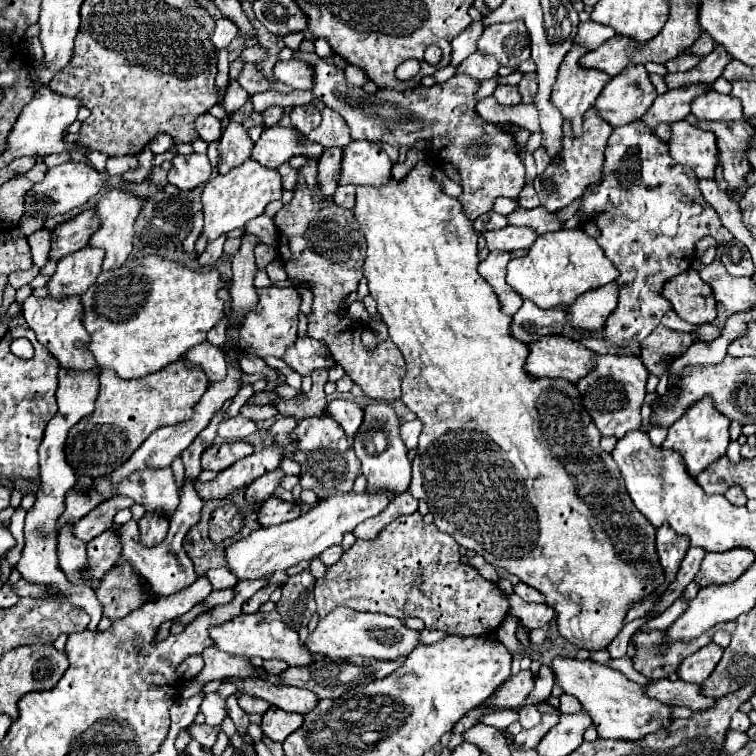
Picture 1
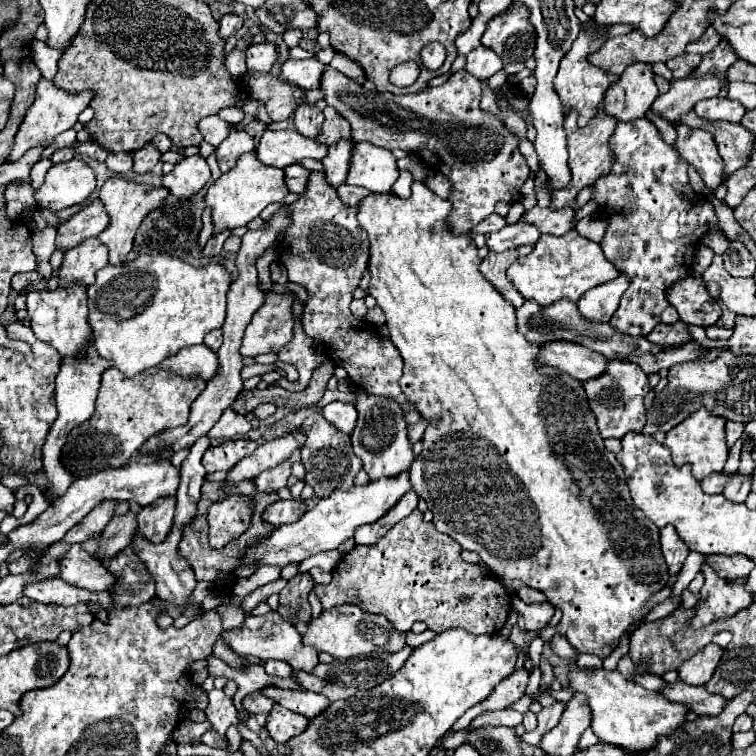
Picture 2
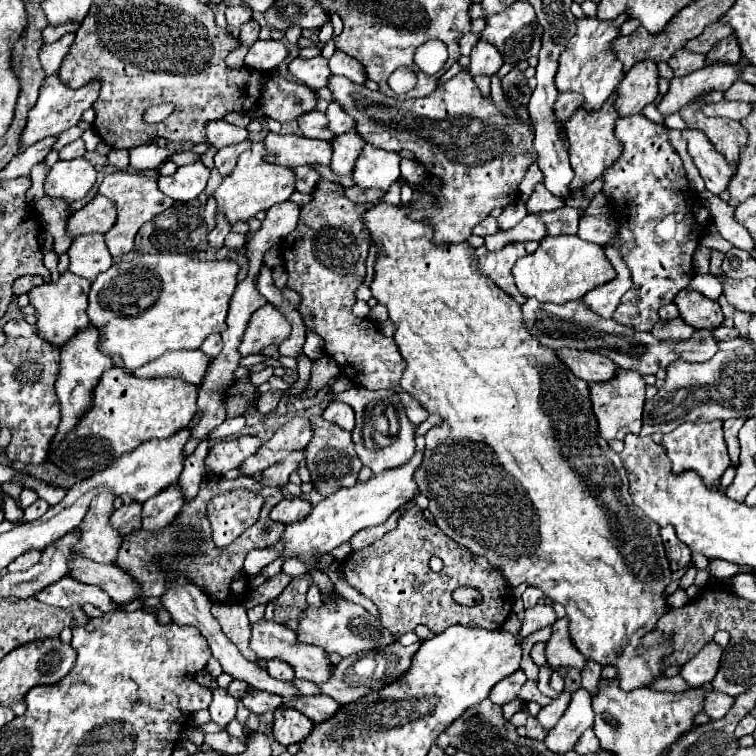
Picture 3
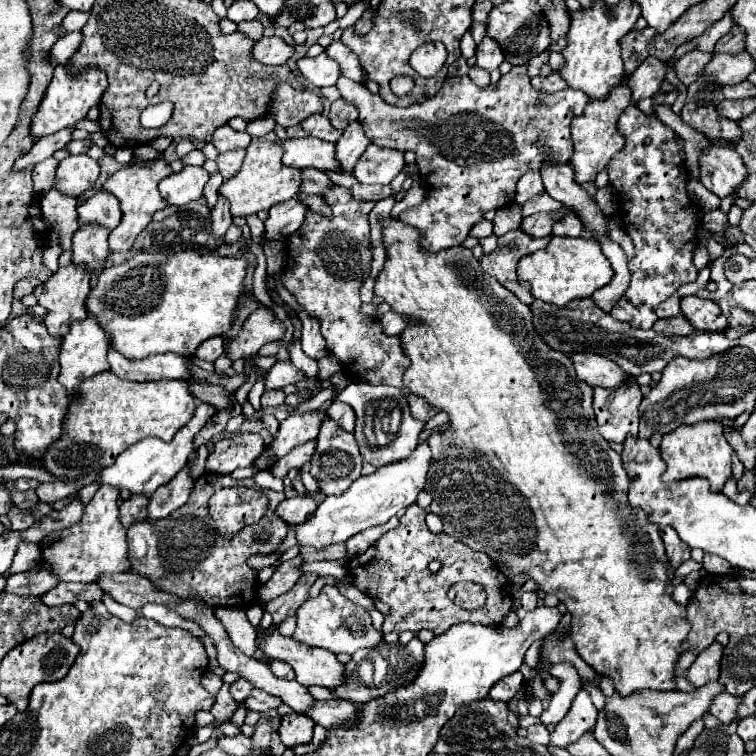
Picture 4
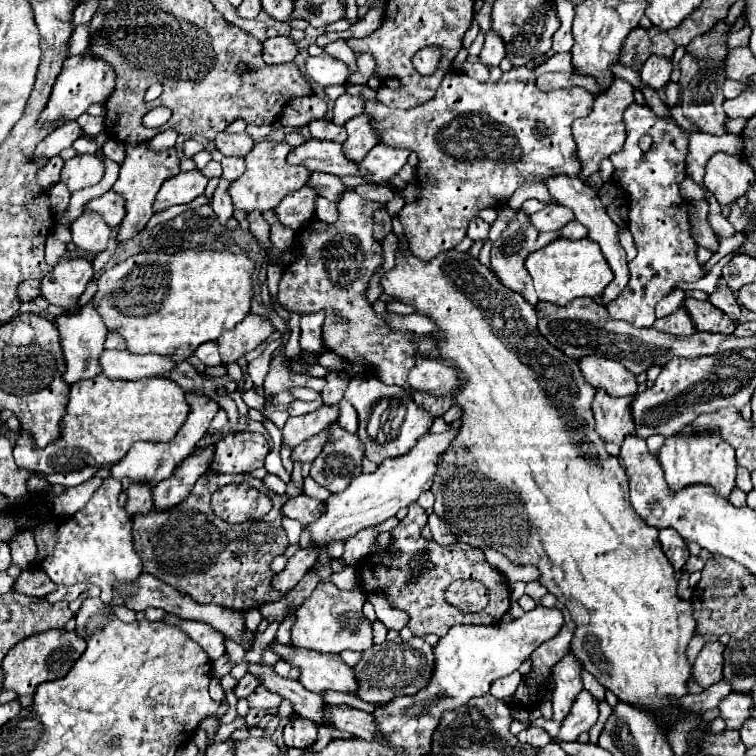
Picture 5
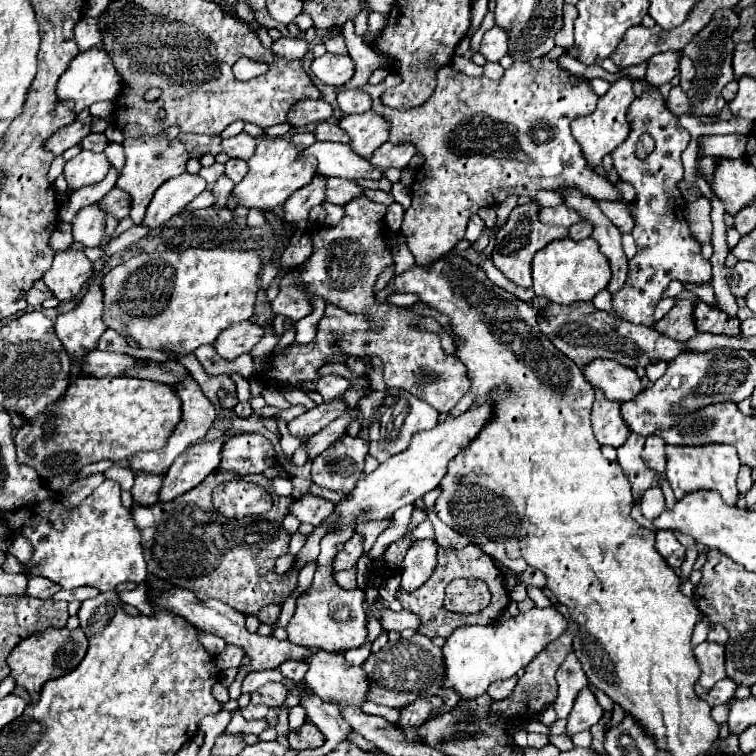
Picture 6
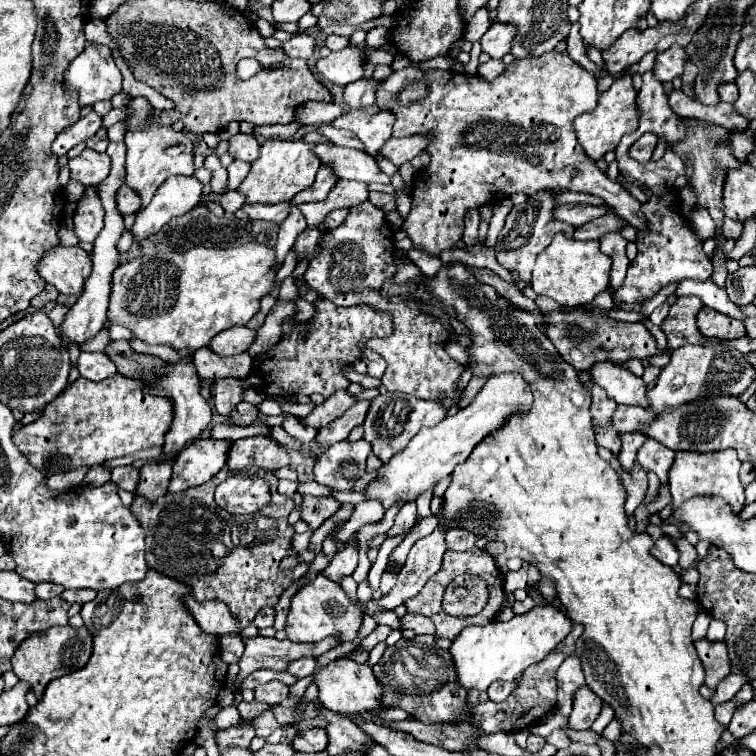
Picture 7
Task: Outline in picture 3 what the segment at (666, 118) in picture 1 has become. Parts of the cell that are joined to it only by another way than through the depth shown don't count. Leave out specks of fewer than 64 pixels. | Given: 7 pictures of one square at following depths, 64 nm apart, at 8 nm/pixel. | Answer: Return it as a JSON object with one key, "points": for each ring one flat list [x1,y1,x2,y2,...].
{"points":[[742,58,736,66,710,64,684,78,672,78,670,90,656,104,658,112,662,116,676,114,676,112,680,112,680,108,684,108,688,104,696,104,696,100,702,100,704,96,708,96,714,90,726,92,730,88,730,84,734,84,738,80,740,64,748,64,748,62]]}

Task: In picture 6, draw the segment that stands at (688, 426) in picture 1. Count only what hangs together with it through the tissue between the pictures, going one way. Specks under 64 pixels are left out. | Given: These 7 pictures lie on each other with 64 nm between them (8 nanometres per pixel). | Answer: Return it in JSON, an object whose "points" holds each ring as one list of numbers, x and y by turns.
{"points":[[666,444,666,478,674,490,674,496,680,500,686,492,694,490,716,490,722,498,734,506,740,492,736,488,736,474,740,470,740,460,736,456,736,448,722,444,706,444,706,446,672,446]]}

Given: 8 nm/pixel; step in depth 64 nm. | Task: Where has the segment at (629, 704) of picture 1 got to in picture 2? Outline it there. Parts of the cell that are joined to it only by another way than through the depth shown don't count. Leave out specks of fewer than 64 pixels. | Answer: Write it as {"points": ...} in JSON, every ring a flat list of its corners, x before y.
{"points":[[572,668,572,670,568,670,568,688,574,694,586,694,588,706,592,710,592,730,600,738,600,742,614,744,614,746,620,746,630,752,648,750,656,744,658,736,670,736,686,720,684,714,688,712,686,706,666,700,660,692,650,692,650,690,642,688,640,684,626,680,618,670,608,672,604,668]]}

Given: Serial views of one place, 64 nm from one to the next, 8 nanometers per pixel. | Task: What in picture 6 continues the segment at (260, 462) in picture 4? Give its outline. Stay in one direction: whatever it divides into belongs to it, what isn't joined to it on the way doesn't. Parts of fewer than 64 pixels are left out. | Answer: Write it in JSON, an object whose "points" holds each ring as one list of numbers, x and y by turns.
{"points":[[342,398,334,400,334,402,324,402,320,406,314,406,312,410,308,410,306,414,294,418,288,422,288,432,300,440,306,440,308,436,320,432,322,428,326,428,332,420,340,418,346,410,346,404]]}

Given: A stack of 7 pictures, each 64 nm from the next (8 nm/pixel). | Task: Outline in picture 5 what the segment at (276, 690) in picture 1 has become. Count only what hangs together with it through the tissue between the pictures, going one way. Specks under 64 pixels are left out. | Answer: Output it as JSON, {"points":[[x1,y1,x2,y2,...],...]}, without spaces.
{"points":[[328,704,328,716,332,716,336,730,346,730,346,732,350,732,354,736,362,736,366,740,372,740,378,736,372,714,366,714,358,708,352,708,346,704,340,704,340,706]]}

